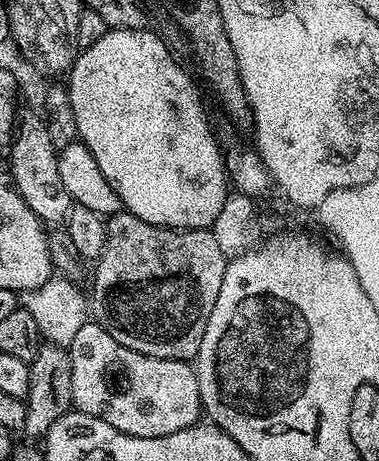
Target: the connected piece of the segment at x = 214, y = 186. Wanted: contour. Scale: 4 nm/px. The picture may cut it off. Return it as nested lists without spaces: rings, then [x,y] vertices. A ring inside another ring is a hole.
[[[151,29],[140,31],[109,30],[102,37],[102,41],[94,41],[94,45],[83,48],[77,54],[76,61],[66,79],[68,96],[74,109],[74,121],[76,122],[76,133],[79,142],[84,143],[90,153],[94,155],[95,161],[102,169],[113,190],[119,197],[123,210],[137,215],[142,221],[153,223],[159,227],[171,227],[173,229],[208,229],[222,213],[222,205],[229,197],[230,182],[228,172],[225,171],[225,154],[220,153],[220,145],[216,141],[216,135],[208,124],[208,115],[204,112],[204,103],[200,100],[200,91],[196,88],[197,80],[188,76],[188,71],[172,56],[172,51],[155,35]]]

